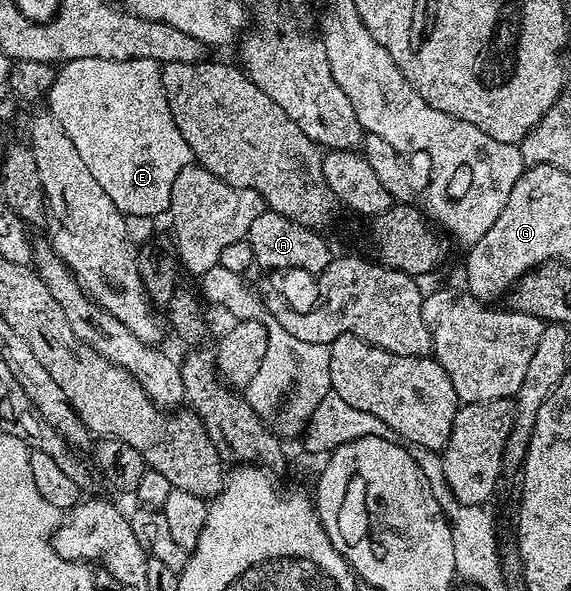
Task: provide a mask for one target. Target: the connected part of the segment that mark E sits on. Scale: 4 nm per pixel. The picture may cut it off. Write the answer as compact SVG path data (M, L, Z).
M85 57L77 61L69 61L58 68L55 84L48 91L45 98L49 112L61 125L61 129L68 134L69 140L77 147L81 153L81 158L89 167L89 173L93 173L94 180L101 185L101 189L109 195L110 200L120 210L123 216L129 216L133 211L153 211L156 216L162 216L159 207L163 207L166 212L171 209L171 194L173 193L173 181L177 181L177 175L186 167L192 166L193 156L185 137L181 137L181 129L177 129L177 121L173 121L173 113L169 109L169 101L165 97L163 88L163 68L157 61L148 59L134 59L133 61L105 61L97 57Z

